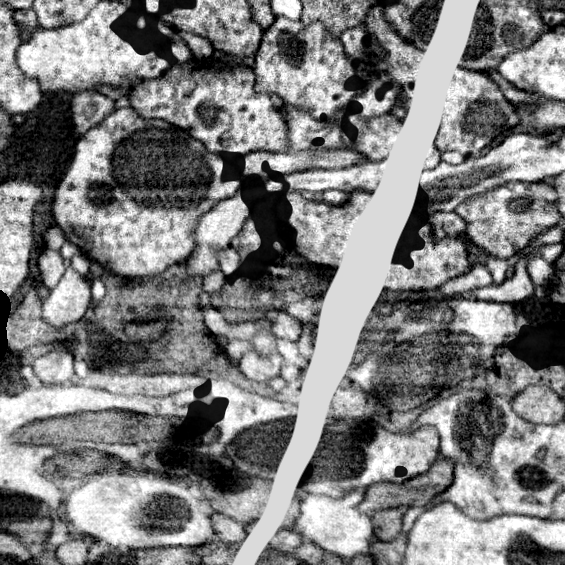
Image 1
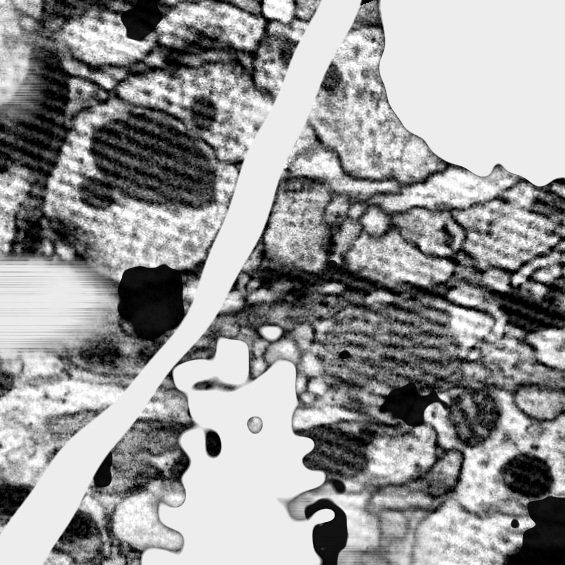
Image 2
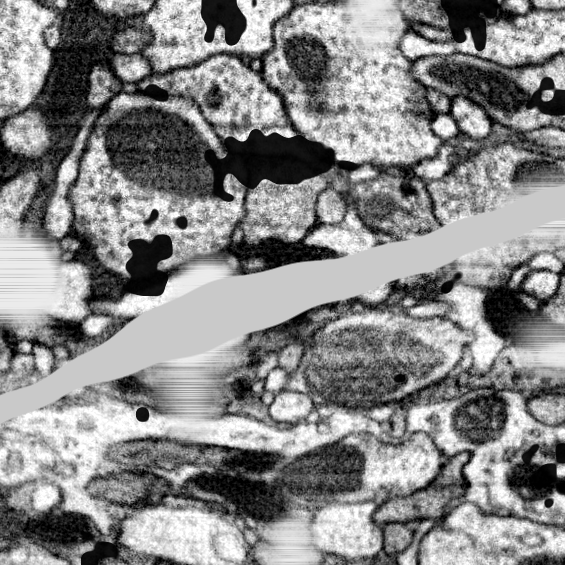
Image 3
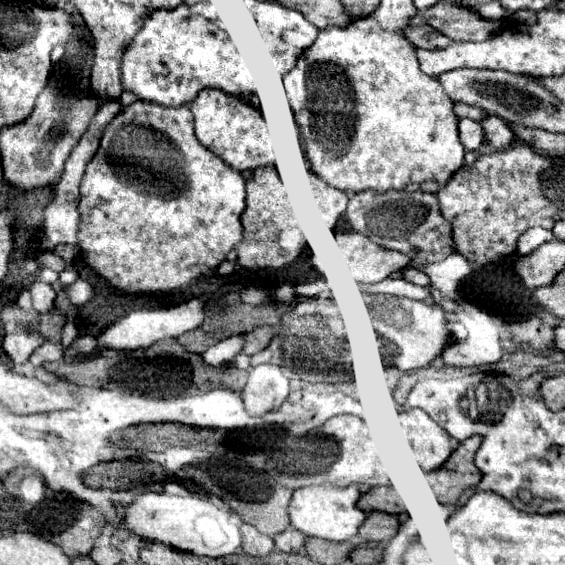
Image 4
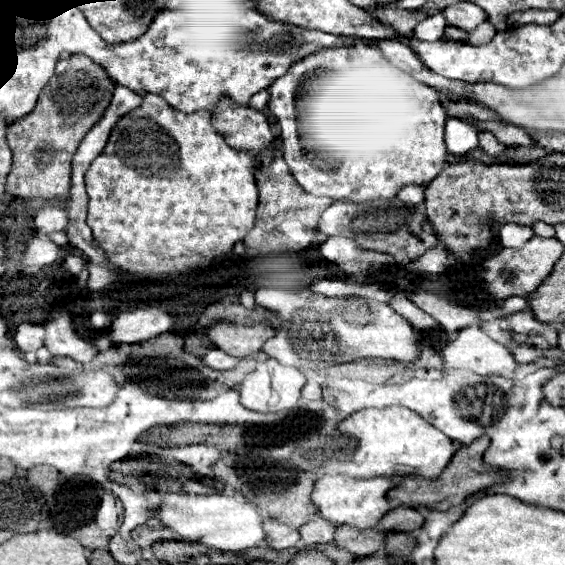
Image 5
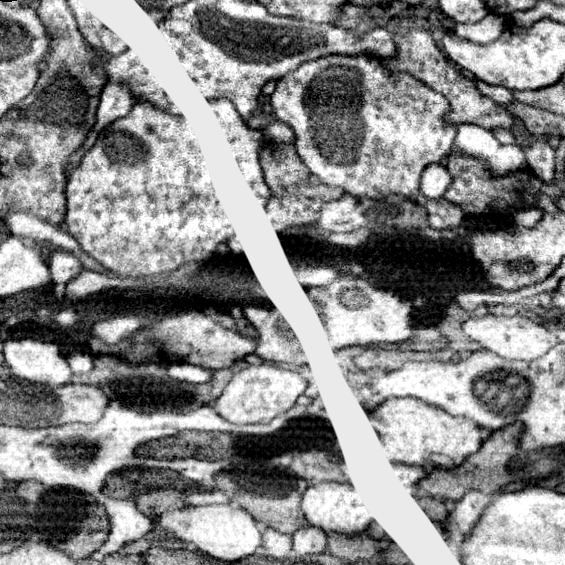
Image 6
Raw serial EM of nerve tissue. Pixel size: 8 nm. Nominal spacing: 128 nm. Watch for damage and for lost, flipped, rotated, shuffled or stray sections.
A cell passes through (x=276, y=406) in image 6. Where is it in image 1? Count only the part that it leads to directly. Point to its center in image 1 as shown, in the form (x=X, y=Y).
(x=258, y=369)

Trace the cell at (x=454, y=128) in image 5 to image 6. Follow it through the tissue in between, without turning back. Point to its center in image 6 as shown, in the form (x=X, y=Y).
(x=477, y=142)

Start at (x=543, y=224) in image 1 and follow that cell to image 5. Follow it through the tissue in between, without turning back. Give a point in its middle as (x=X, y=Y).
(x=468, y=204)

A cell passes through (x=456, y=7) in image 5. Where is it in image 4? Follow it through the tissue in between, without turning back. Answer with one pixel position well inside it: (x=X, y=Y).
(x=494, y=10)

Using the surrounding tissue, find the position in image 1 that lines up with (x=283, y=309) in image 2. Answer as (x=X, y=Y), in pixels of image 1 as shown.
(x=250, y=292)

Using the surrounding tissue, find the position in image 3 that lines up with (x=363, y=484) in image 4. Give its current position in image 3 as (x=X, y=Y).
(x=388, y=495)

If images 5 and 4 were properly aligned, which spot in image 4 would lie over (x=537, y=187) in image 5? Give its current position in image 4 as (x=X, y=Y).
(x=553, y=180)

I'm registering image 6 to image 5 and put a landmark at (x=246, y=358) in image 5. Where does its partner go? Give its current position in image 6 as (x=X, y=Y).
(x=232, y=367)

